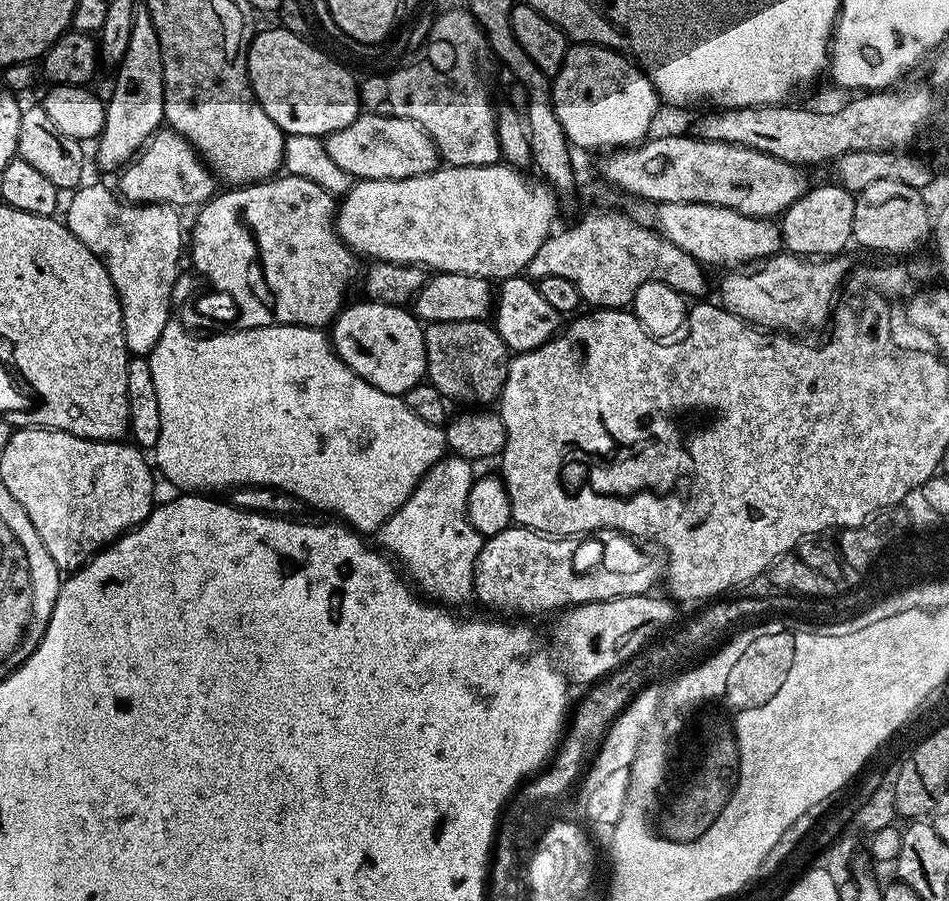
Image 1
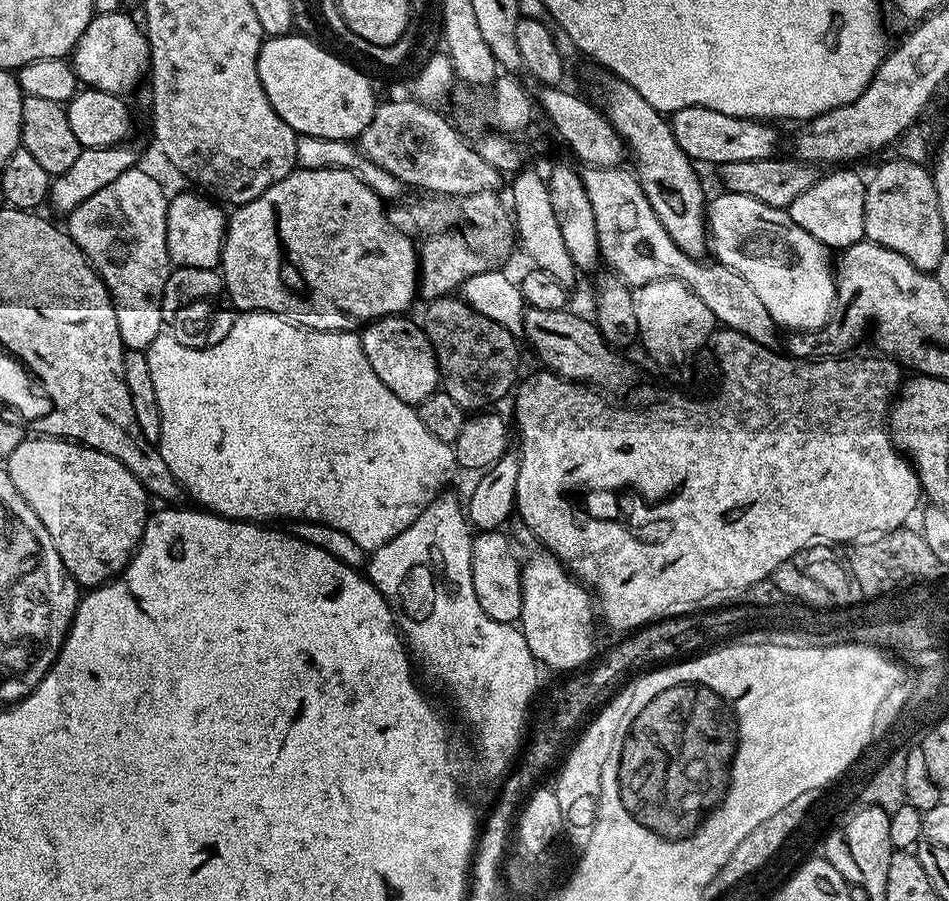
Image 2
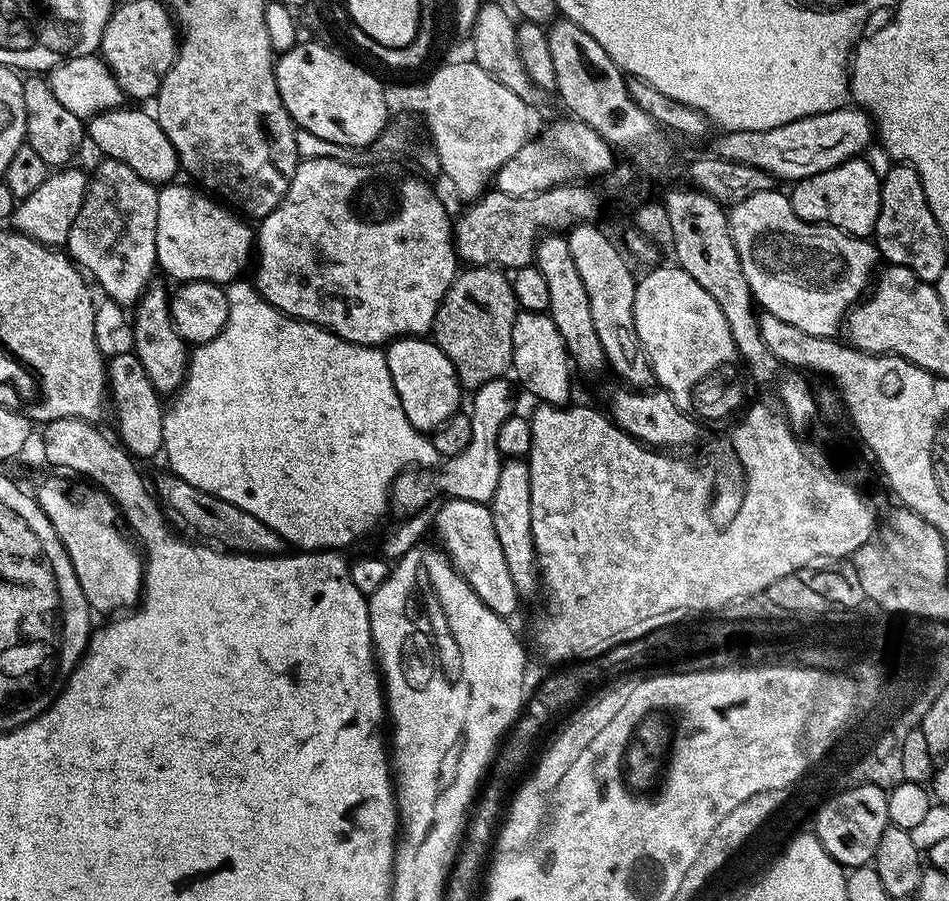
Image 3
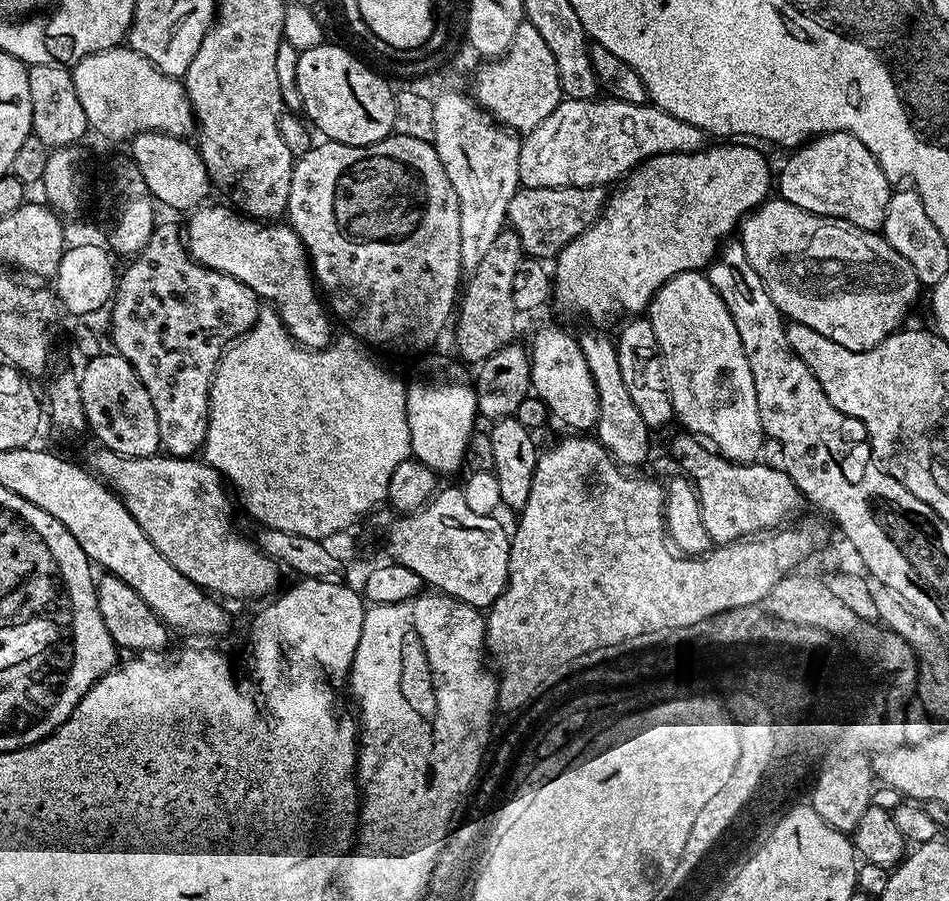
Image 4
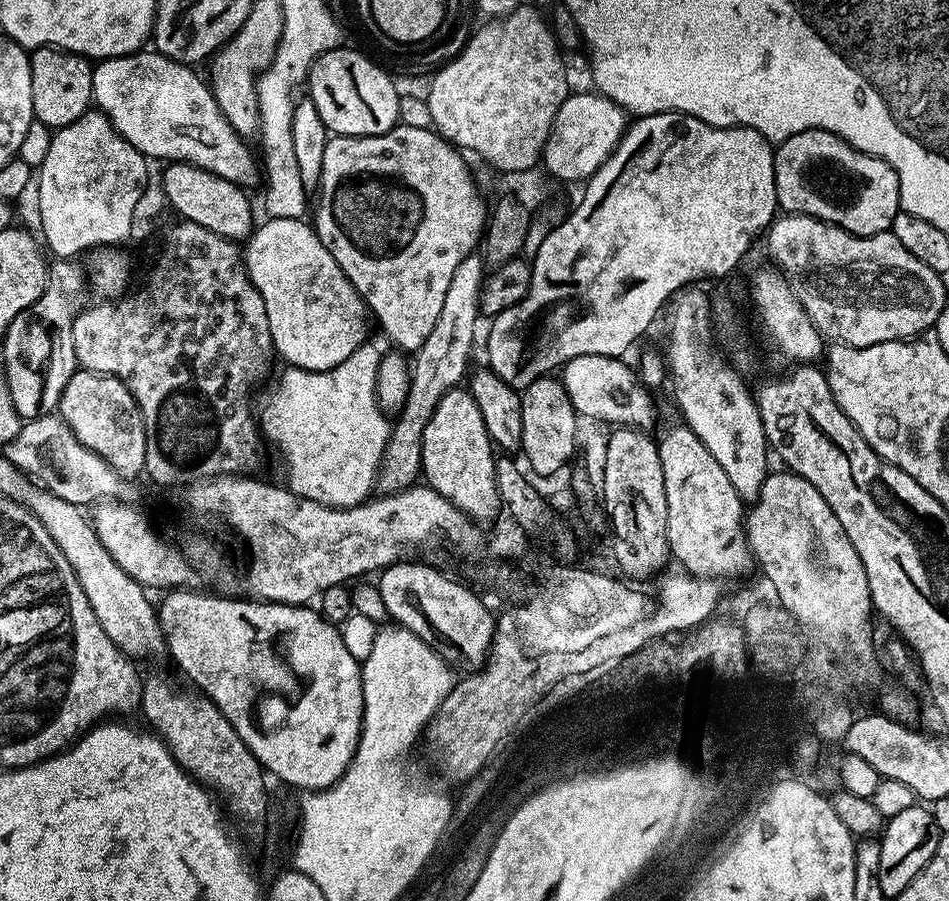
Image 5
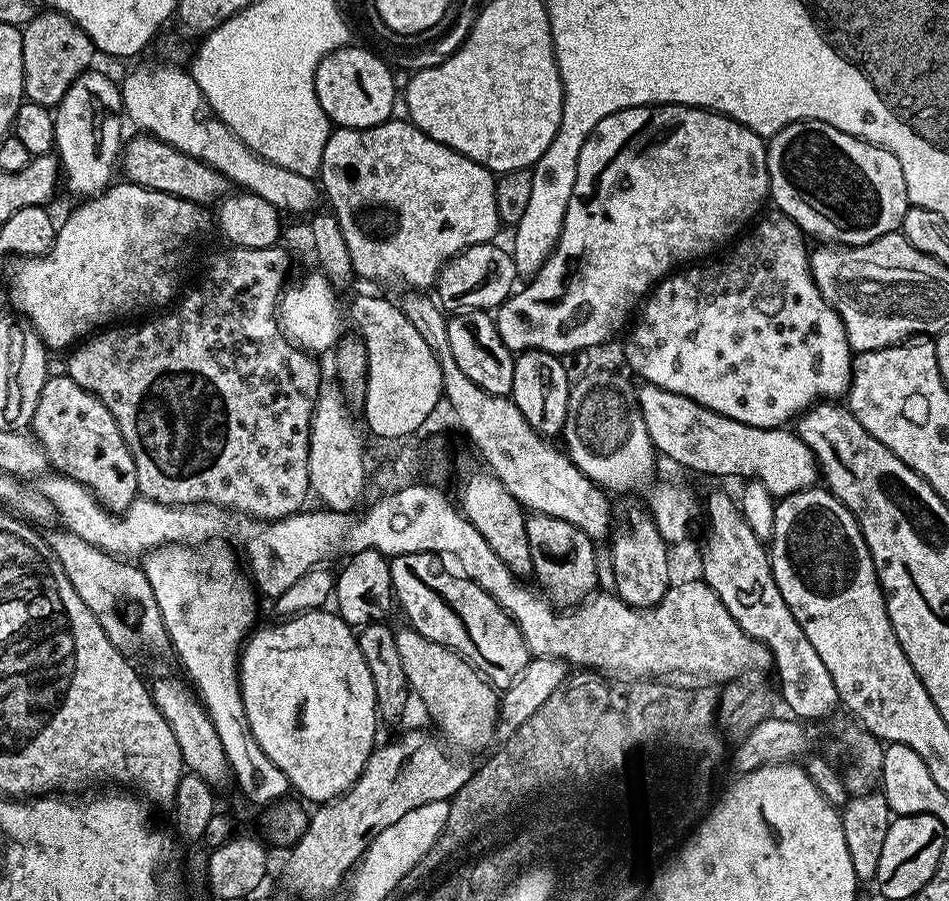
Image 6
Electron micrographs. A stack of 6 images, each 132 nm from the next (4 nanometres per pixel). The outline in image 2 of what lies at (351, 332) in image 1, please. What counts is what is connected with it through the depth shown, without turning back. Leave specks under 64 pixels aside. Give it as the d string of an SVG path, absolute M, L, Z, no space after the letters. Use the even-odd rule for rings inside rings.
M404 314L383 316L367 325L359 337L362 350L366 350L366 358L370 358L370 366L374 366L374 374L378 374L378 378L382 378L382 382L402 398L402 402L418 406L440 388L440 371L423 327L408 318Z

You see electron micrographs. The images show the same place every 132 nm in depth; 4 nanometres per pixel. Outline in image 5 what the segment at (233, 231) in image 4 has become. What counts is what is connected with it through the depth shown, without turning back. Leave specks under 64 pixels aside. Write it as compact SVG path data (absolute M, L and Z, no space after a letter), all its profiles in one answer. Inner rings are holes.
M276 214L273 220L264 225L253 227L252 235L247 237L242 248L244 268L248 277L254 282L258 294L262 294L262 302L266 302L266 318L270 322L270 338L275 355L285 361L285 365L293 368L304 368L308 372L320 372L324 368L332 368L335 364L346 362L358 346L366 343L364 336L368 332L370 313L364 300L354 290L350 278L334 262L334 254L322 246L315 227L304 220L295 220L292 214Z

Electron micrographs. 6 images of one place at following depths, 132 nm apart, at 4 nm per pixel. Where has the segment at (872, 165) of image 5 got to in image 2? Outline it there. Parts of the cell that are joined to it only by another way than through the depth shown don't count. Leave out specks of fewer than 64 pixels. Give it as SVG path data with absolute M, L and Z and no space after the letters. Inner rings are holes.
M844 166L839 170L832 170L829 174L821 175L820 179L806 190L799 198L794 198L794 202L786 211L806 234L814 234L818 242L822 242L830 250L843 250L852 244L857 244L865 239L864 234L864 207L866 206L866 194L864 186L865 177L859 176L856 172L851 172L851 167Z

